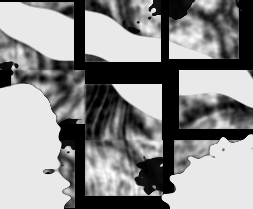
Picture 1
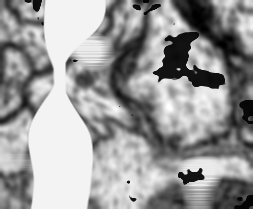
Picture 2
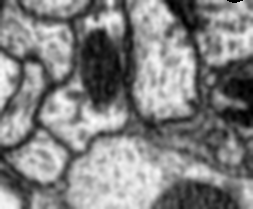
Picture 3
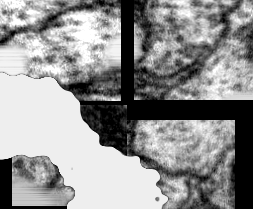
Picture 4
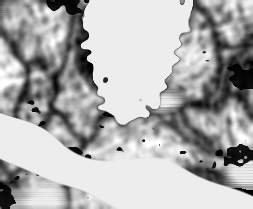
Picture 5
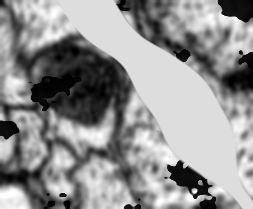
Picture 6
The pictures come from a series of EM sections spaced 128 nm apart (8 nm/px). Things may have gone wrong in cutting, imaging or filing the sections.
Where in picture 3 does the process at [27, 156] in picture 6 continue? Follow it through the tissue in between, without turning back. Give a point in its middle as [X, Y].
[13, 128]

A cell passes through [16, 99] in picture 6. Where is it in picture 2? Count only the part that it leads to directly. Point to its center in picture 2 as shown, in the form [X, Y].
[4, 30]

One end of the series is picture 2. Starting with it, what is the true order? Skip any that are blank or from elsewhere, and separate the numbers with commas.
2, 3, 5, 4, 1, 6

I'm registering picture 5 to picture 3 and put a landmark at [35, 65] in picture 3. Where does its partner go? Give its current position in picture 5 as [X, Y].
[37, 59]

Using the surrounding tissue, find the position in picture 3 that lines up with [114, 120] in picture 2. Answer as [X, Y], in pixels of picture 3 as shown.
[101, 131]

